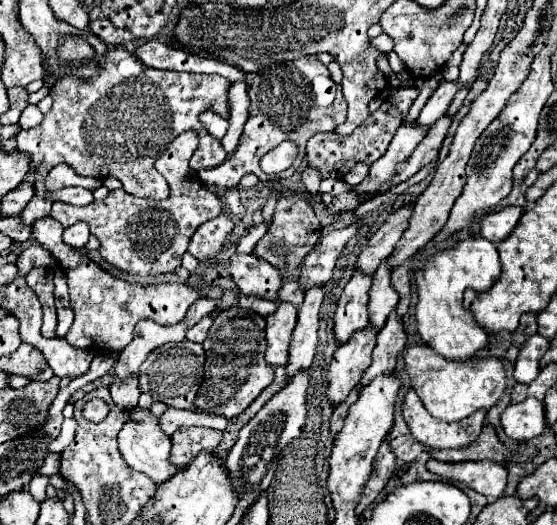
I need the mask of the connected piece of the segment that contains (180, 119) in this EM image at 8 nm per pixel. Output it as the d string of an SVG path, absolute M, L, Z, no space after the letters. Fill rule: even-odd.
M122 47L108 49L102 59L102 69L88 81L68 75L50 89L54 99L52 109L44 115L42 125L20 131L16 135L18 149L30 153L30 171L35 172L35 196L51 198L75 206L94 201L93 192L82 187L66 187L48 191L44 179L52 167L66 163L84 177L116 177L134 197L162 201L169 194L166 180L156 169L154 161L164 153L166 145L186 129L198 133L198 149L190 159L194 171L212 169L224 163L226 151L220 141L210 137L198 121L204 109L228 117L228 87L230 81L220 75L172 73L148 69L132 51Z

